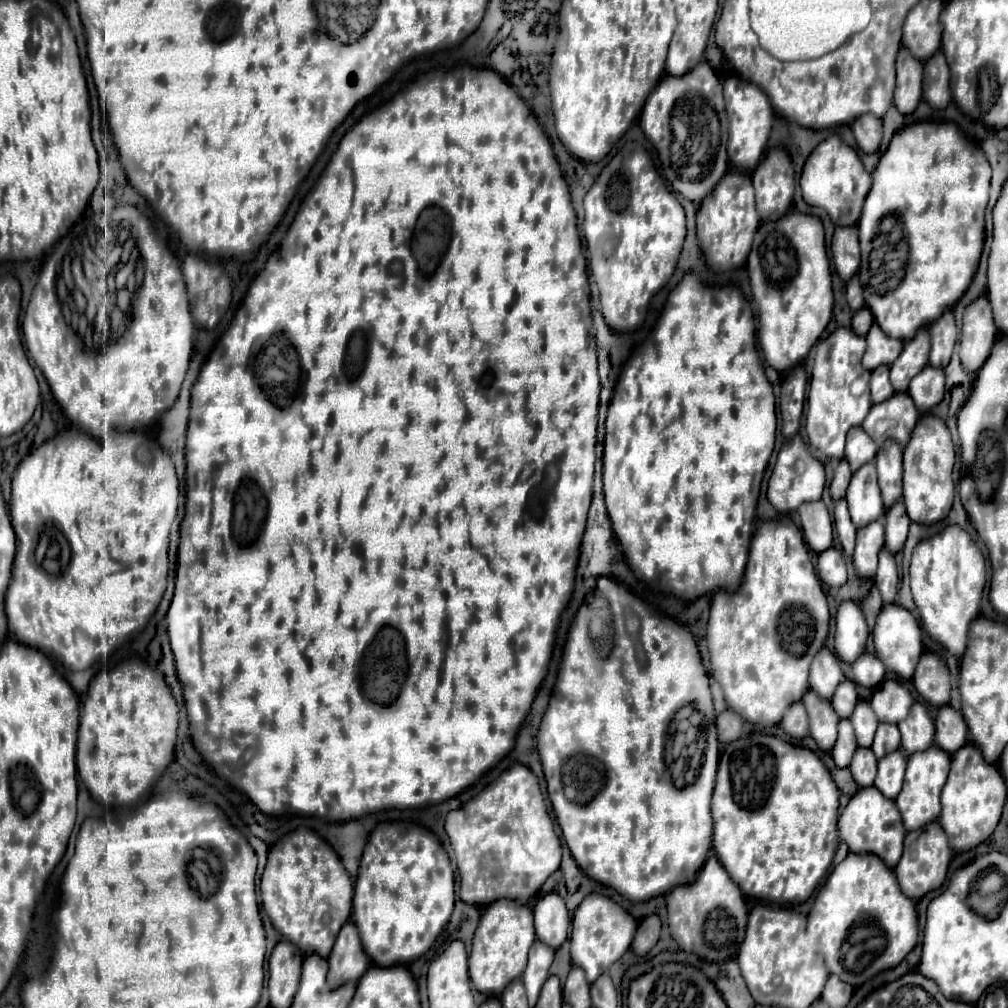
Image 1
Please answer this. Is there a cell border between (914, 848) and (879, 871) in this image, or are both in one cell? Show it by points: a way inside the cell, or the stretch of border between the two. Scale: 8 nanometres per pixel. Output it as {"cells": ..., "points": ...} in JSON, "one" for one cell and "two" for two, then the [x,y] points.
{"cells":"two","points":[[894,869],[901,890],[909,898],[917,901]]}

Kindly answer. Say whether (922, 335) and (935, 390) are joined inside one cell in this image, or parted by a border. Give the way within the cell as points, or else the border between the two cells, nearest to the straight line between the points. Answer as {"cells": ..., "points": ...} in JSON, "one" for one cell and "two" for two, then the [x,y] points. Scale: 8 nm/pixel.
{"cells":"two","points":[[908,392],[908,385],[911,383],[911,380],[914,379],[914,377],[918,375],[919,372],[922,372],[922,369],[926,367],[928,363]]}

